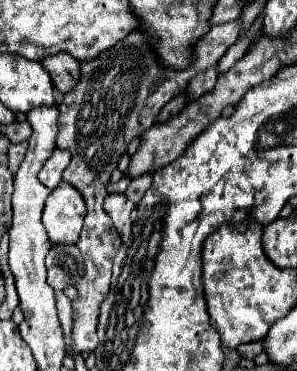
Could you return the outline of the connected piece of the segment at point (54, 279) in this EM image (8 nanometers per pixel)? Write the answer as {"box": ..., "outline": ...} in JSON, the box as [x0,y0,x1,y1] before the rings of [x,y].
{"box":[47,244,83,290],"outline":[[[51,244],[47,258],[47,284],[55,290],[65,290],[67,286],[75,286],[81,280],[83,258],[75,244]]]}

